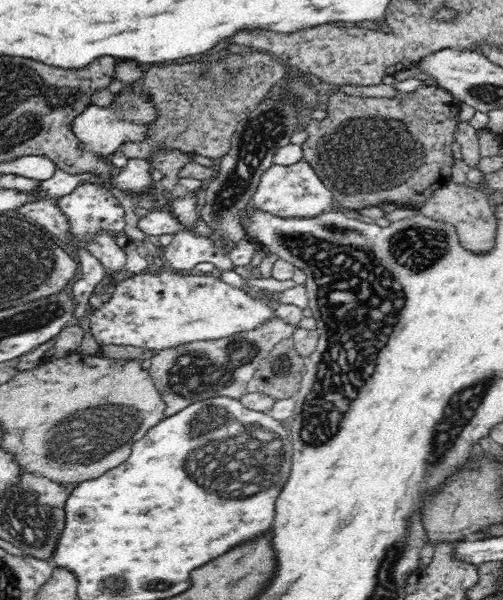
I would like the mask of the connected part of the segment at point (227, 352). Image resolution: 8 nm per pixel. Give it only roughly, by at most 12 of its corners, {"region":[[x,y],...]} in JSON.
{"region":[[275,317],[223,339],[147,354],[163,419],[241,399],[298,326]]}

